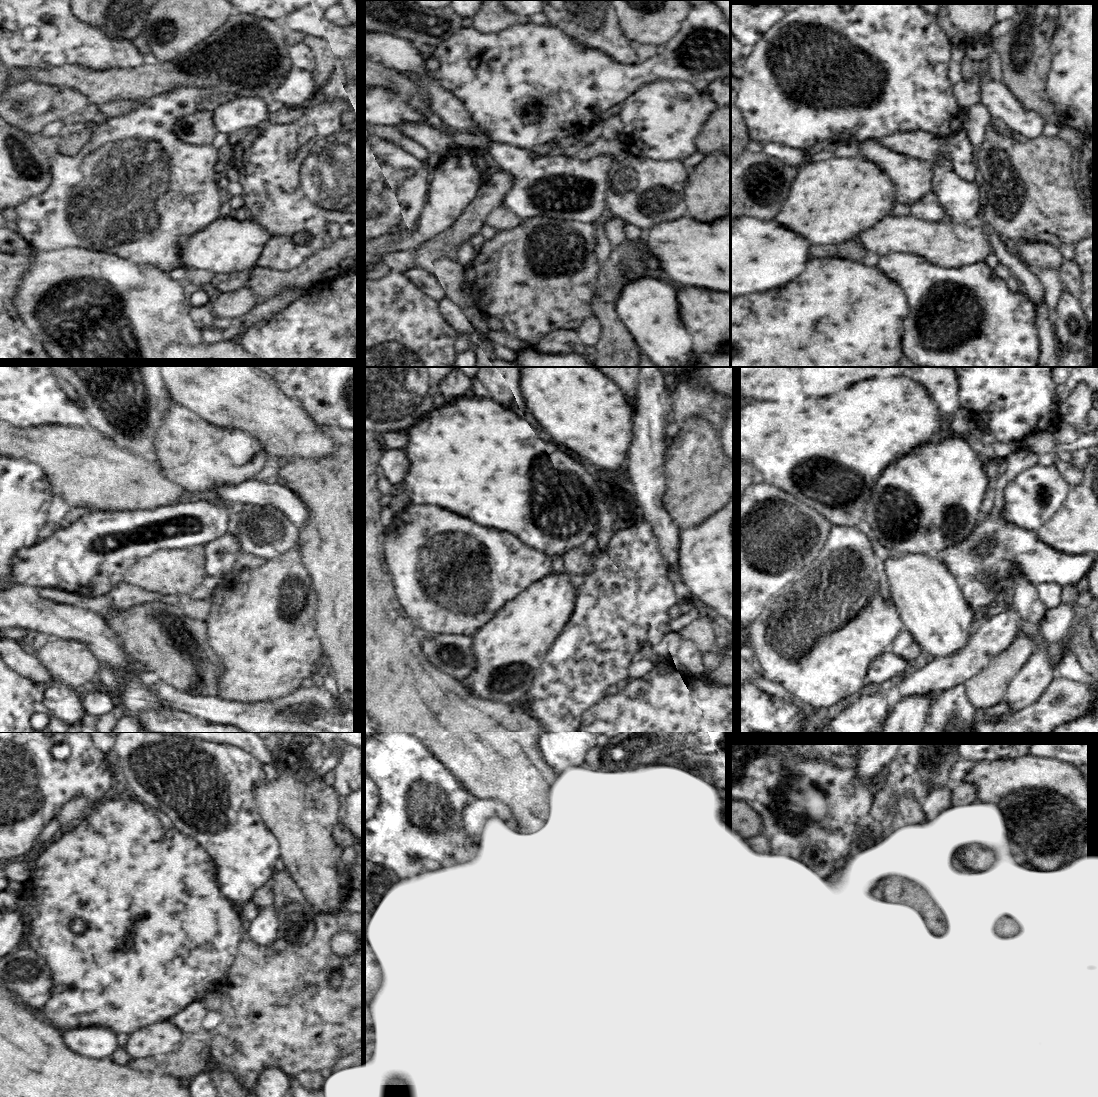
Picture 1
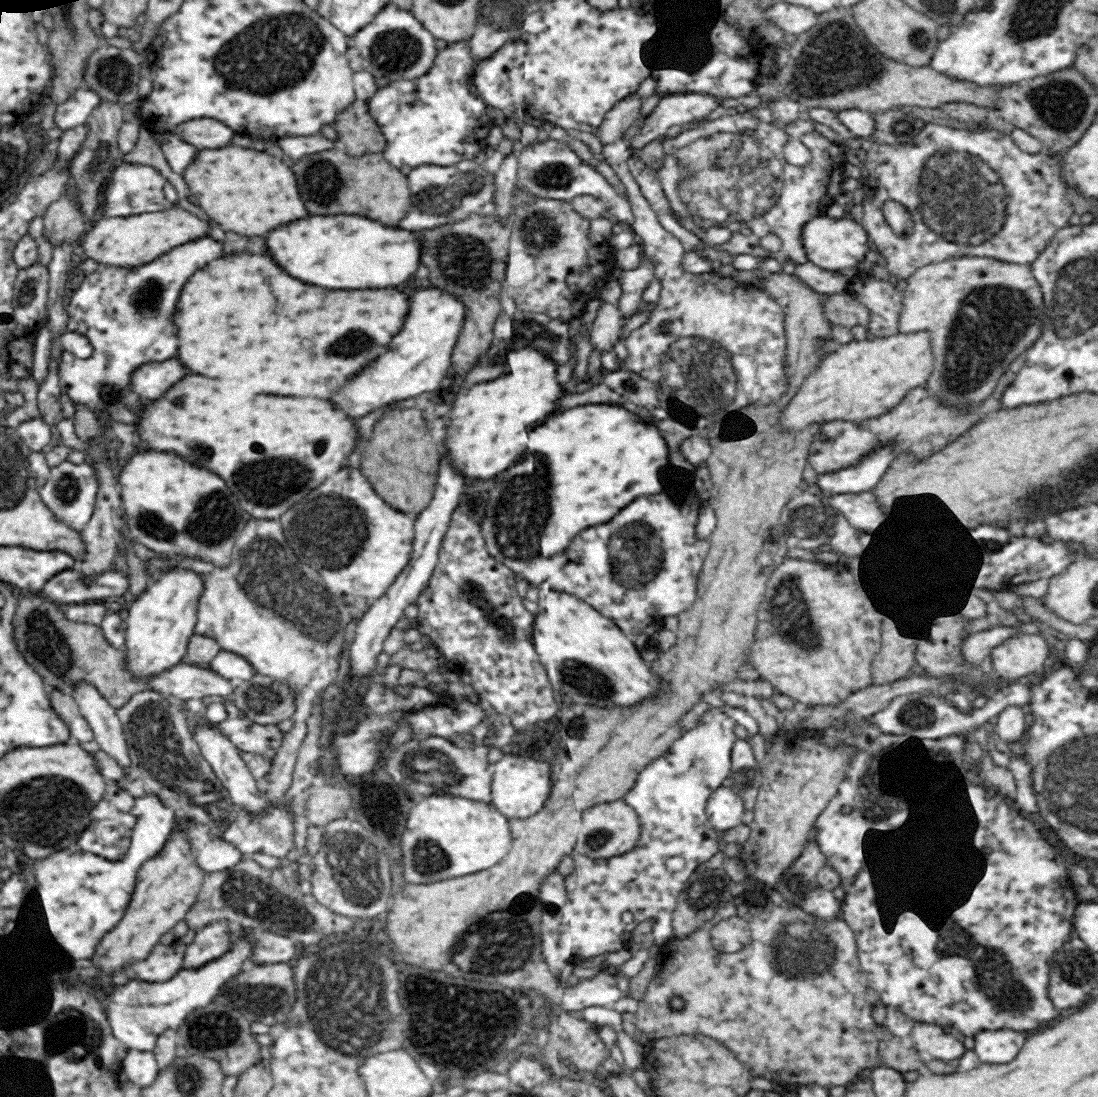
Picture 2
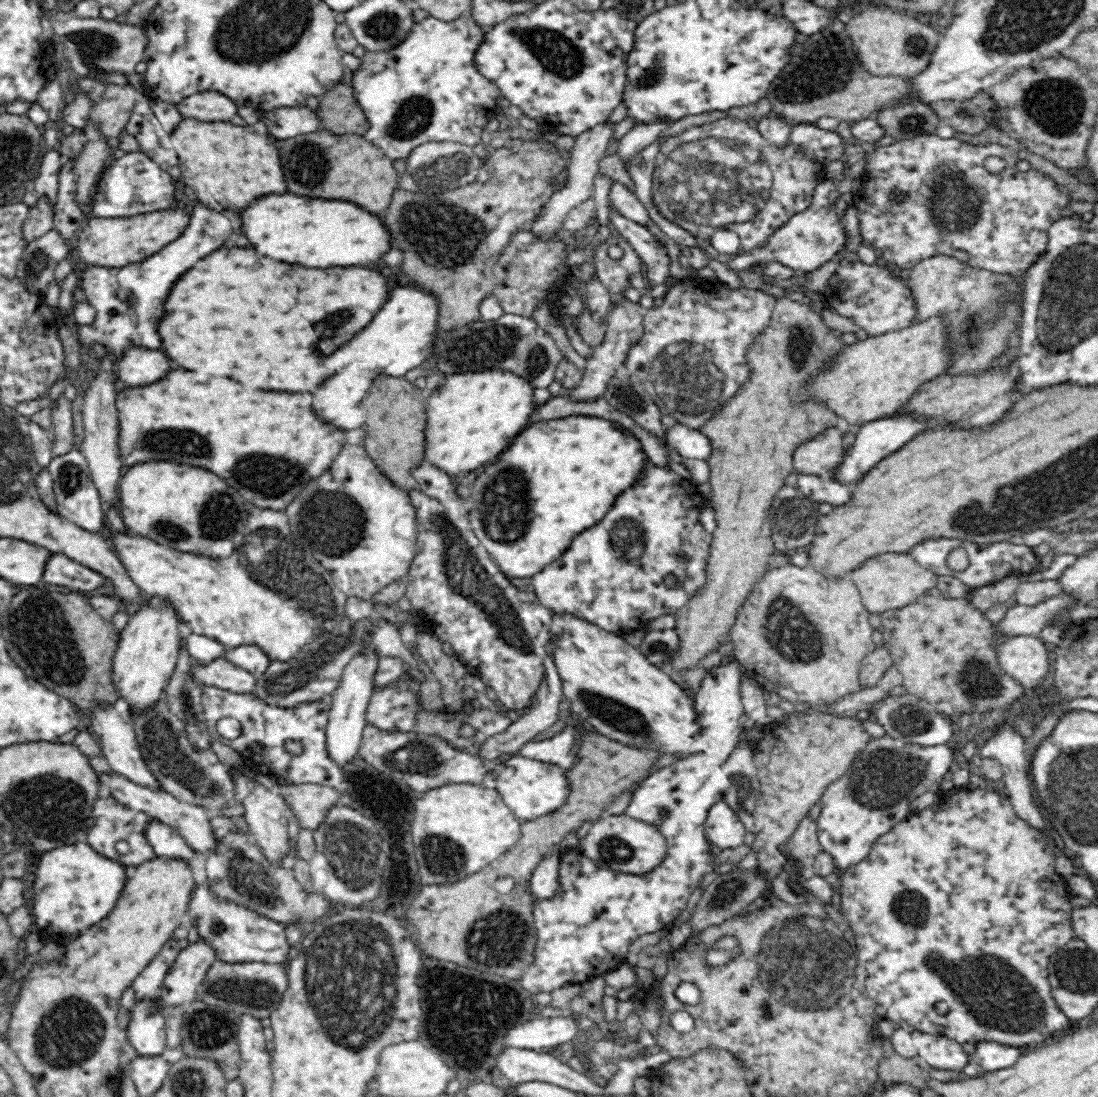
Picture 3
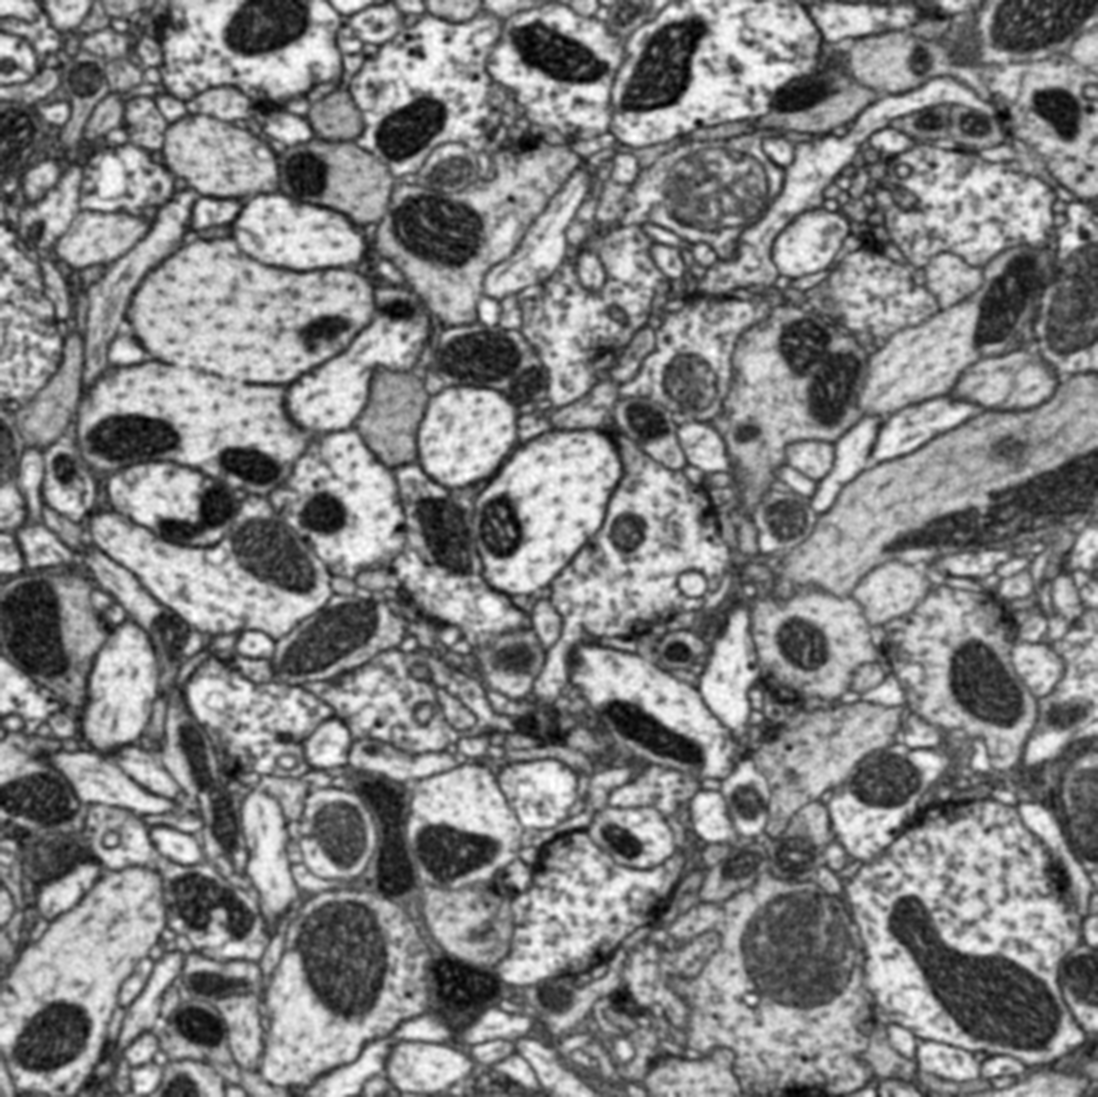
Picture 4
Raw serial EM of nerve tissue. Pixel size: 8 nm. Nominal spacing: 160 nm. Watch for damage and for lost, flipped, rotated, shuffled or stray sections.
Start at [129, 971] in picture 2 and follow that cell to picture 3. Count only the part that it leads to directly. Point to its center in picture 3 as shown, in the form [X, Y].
[149, 983]

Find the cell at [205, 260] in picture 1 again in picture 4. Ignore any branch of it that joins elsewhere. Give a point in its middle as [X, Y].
[809, 245]

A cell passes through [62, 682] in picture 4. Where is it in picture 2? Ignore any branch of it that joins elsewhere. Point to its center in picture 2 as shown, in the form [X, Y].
[62, 652]

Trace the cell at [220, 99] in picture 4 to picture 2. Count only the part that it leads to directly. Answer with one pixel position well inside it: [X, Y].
[204, 134]

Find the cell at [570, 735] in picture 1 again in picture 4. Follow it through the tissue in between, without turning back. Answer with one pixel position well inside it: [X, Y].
[541, 792]

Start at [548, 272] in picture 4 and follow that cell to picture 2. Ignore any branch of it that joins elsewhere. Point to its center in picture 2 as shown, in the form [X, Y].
[626, 112]

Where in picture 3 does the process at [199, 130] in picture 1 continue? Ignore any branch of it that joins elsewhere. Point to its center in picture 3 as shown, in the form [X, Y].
[903, 122]

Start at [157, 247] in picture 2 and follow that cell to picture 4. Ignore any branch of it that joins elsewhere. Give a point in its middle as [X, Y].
[96, 238]

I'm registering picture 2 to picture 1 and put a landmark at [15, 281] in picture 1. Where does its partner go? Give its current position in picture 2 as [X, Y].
[1067, 287]

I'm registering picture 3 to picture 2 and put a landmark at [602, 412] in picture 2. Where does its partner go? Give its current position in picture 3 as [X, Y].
[596, 416]

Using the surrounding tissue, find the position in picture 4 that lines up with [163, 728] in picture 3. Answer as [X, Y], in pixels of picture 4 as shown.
[157, 721]

